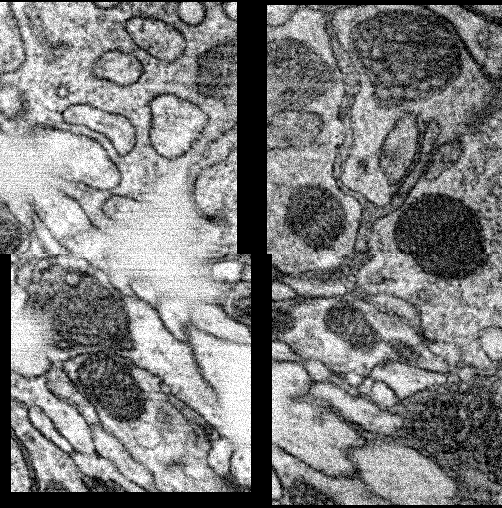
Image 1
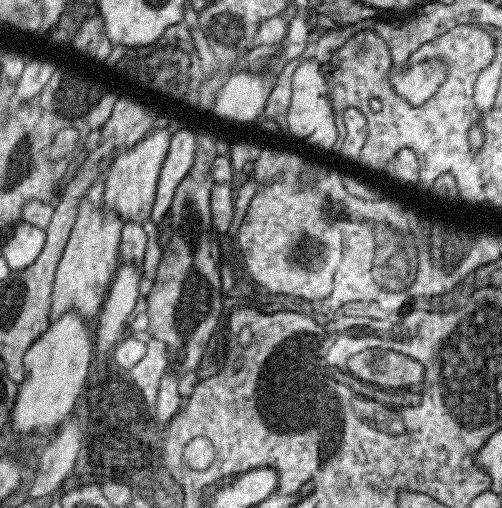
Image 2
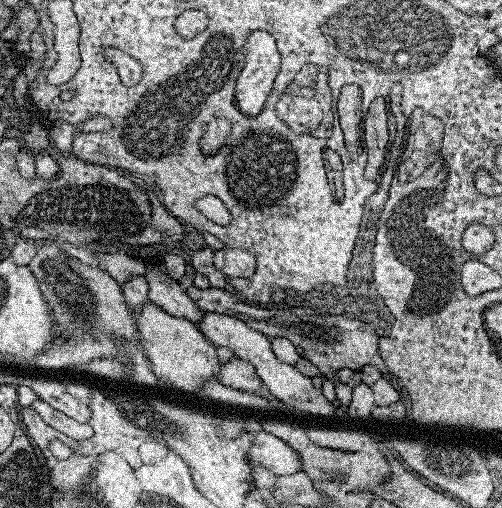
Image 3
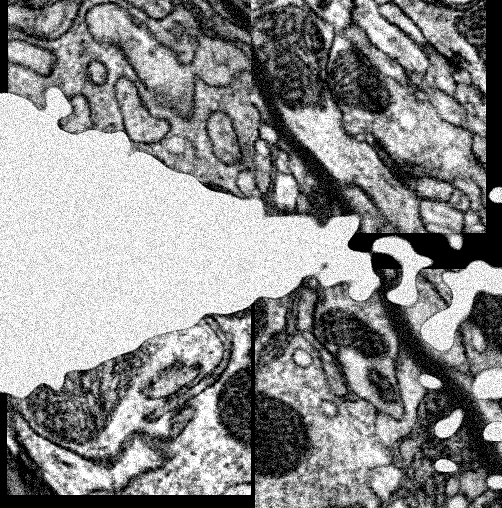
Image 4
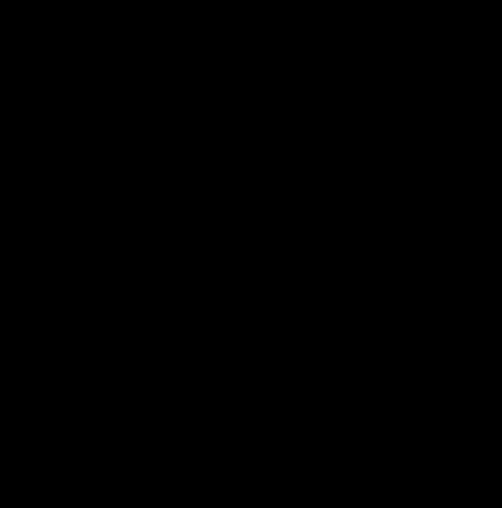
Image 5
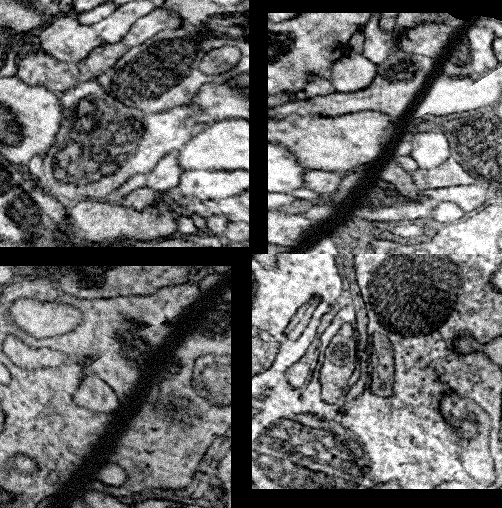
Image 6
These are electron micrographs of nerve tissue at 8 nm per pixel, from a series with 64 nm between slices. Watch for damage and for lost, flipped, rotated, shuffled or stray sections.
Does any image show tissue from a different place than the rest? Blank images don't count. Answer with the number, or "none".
none

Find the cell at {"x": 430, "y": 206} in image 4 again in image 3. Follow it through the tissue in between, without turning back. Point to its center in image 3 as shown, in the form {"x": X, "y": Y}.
{"x": 269, "y": 451}

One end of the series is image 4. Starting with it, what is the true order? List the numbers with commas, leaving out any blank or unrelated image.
4, 1, 2, 6, 3

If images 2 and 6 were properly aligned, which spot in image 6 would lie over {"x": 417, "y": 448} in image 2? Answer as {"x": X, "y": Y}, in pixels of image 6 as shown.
{"x": 403, "y": 413}

